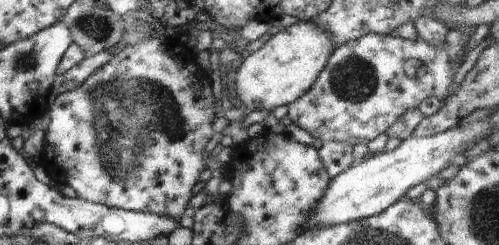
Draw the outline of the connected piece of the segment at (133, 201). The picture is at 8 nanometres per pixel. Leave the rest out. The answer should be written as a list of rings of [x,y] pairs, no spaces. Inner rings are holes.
[[[143,30],[134,42],[130,43],[124,50],[117,52],[110,62],[107,62],[96,70],[94,74],[86,77],[86,80],[76,86],[70,92],[58,94],[53,104],[50,105],[50,123],[44,133],[44,142],[42,152],[40,152],[39,162],[44,170],[50,176],[52,183],[60,183],[62,185],[74,188],[74,192],[85,201],[95,202],[109,206],[112,208],[124,209],[127,211],[140,211],[143,213],[154,213],[158,216],[169,216],[170,218],[179,220],[184,214],[184,210],[188,208],[188,202],[193,197],[192,188],[200,181],[204,170],[204,147],[210,142],[215,132],[212,130],[212,122],[214,122],[214,102],[212,95],[212,77],[196,62],[195,55],[186,44],[178,42],[179,35],[159,34],[156,31],[148,32]]]

